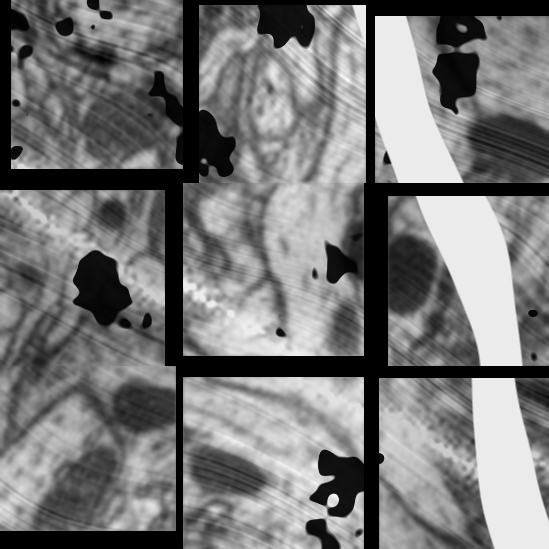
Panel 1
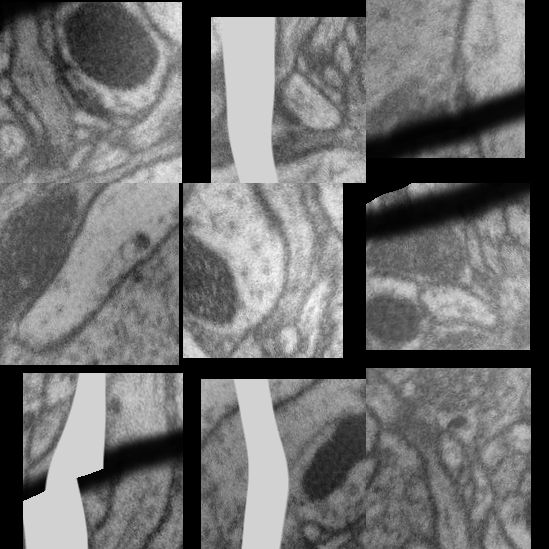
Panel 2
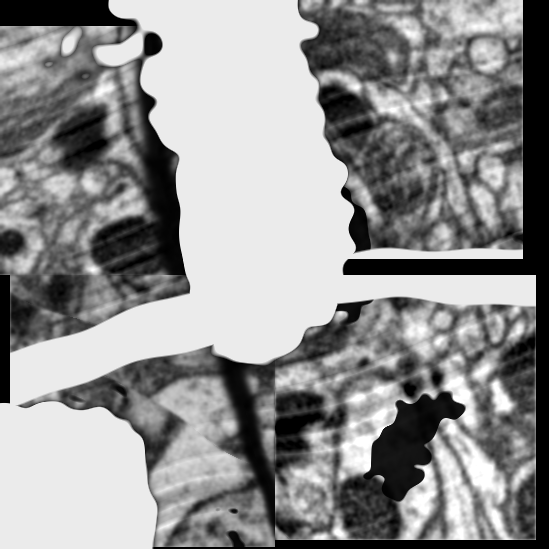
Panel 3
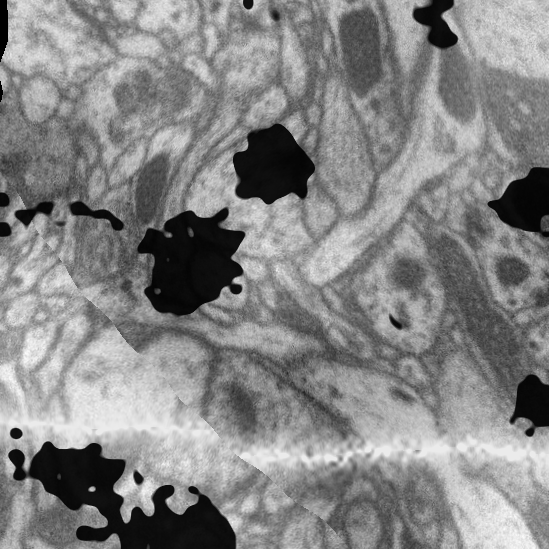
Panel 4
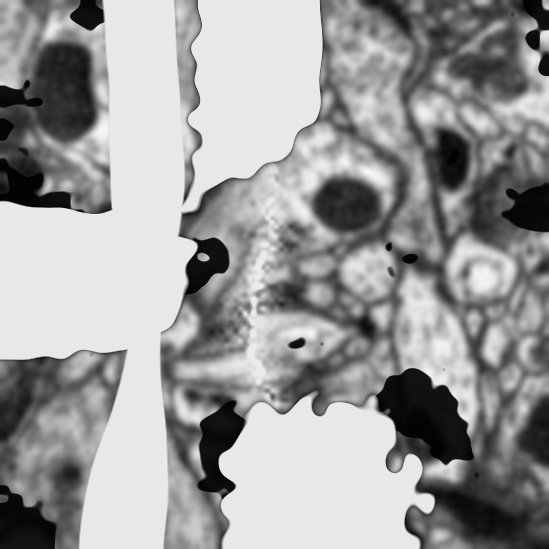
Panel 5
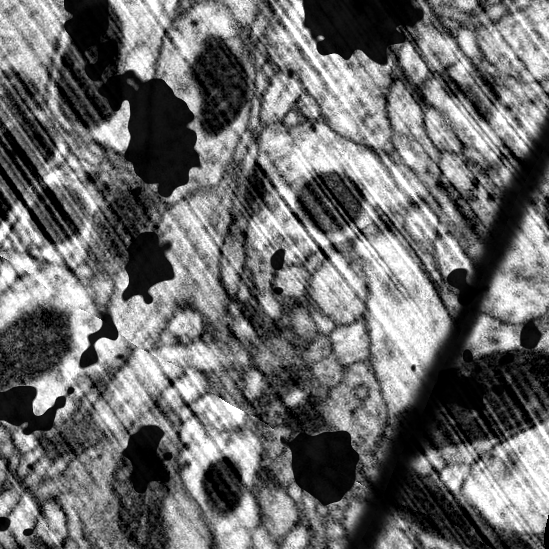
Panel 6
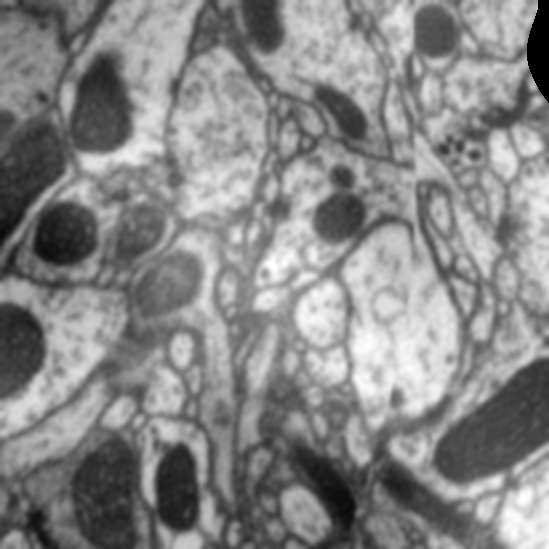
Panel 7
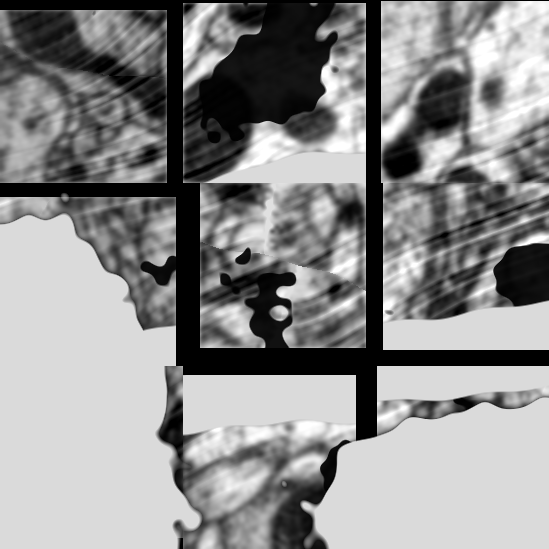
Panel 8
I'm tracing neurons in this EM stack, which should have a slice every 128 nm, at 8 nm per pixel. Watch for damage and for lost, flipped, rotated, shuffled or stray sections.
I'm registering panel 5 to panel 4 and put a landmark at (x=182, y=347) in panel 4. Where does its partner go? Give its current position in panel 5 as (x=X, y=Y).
(x=427, y=336)

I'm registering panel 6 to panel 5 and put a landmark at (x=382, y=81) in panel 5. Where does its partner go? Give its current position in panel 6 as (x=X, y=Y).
(x=361, y=92)

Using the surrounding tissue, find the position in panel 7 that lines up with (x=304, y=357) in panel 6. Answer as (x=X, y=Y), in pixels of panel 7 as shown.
(x=279, y=369)

